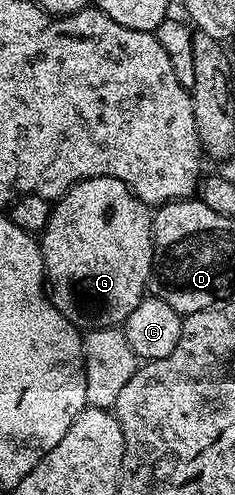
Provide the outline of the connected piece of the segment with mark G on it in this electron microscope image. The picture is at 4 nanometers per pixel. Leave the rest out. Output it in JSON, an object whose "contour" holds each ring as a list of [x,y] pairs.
{"contour":[[[95,177],[94,179],[80,181],[53,204],[50,219],[46,223],[43,233],[39,234],[38,240],[44,260],[46,281],[50,286],[52,305],[67,321],[71,317],[84,317],[84,321],[104,321],[109,327],[120,327],[123,326],[124,321],[130,315],[130,311],[134,311],[134,307],[138,307],[138,303],[144,300],[152,275],[152,213],[149,206],[138,200],[129,191],[126,183],[122,183],[113,177]]]}

